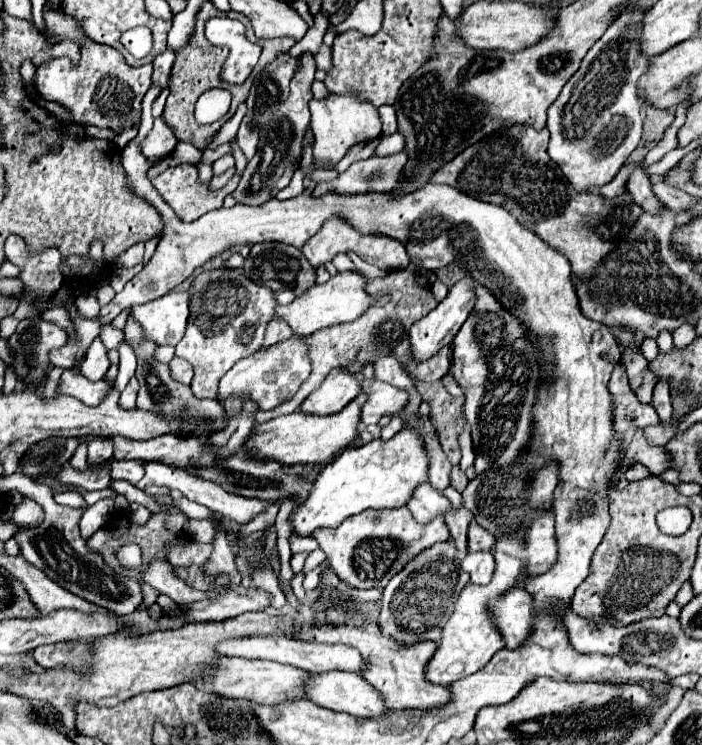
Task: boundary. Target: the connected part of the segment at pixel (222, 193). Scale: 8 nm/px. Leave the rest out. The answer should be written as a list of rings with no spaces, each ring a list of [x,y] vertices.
[[[181,164],[168,168],[154,180],[154,188],[156,188],[156,190],[160,192],[160,196],[172,206],[172,210],[176,212],[176,216],[178,216],[180,220],[184,220],[184,222],[192,222],[192,220],[200,218],[202,214],[206,214],[206,212],[210,212],[210,210],[214,210],[214,208],[220,208],[220,206],[222,206],[222,200],[224,200],[228,194],[232,194],[232,192],[236,190],[238,182],[240,182],[240,174],[234,174],[224,188],[210,192],[210,184],[208,184],[208,182],[200,182],[198,176],[194,176],[194,174],[196,174],[196,168],[194,168],[193,165]]]

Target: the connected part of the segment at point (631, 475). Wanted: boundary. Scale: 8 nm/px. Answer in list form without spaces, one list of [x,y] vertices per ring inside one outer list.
[[[634,464],[626,470],[626,480],[642,480],[642,478],[648,478],[648,476],[650,476],[650,472],[642,464]]]

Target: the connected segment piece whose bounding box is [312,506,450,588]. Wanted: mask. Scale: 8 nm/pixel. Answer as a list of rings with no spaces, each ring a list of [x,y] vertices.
[[[406,506],[394,510],[366,510],[346,518],[338,528],[320,528],[312,536],[326,552],[334,574],[352,588],[386,588],[392,576],[396,576],[414,554],[450,540],[444,518],[420,524],[412,518]]]

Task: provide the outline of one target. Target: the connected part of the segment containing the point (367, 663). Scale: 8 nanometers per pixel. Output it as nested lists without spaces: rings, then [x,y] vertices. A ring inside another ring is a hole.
[[[336,592],[330,594],[330,598],[326,600],[330,604],[326,604],[324,610],[320,610],[316,614],[314,626],[302,628],[298,630],[298,634],[294,634],[294,638],[298,640],[320,640],[320,642],[334,642],[334,644],[348,644],[354,646],[356,650],[360,650],[362,658],[364,658],[364,668],[362,668],[362,678],[380,692],[384,704],[388,708],[396,708],[396,710],[404,710],[404,708],[436,708],[448,702],[450,692],[444,686],[434,686],[430,682],[424,680],[424,668],[426,662],[430,660],[430,654],[434,654],[434,642],[414,642],[414,644],[400,644],[390,636],[382,634],[380,622],[376,618],[368,618],[358,614],[358,602],[344,598]],[[326,610],[346,610],[348,618],[342,624],[330,624],[326,620]]]

